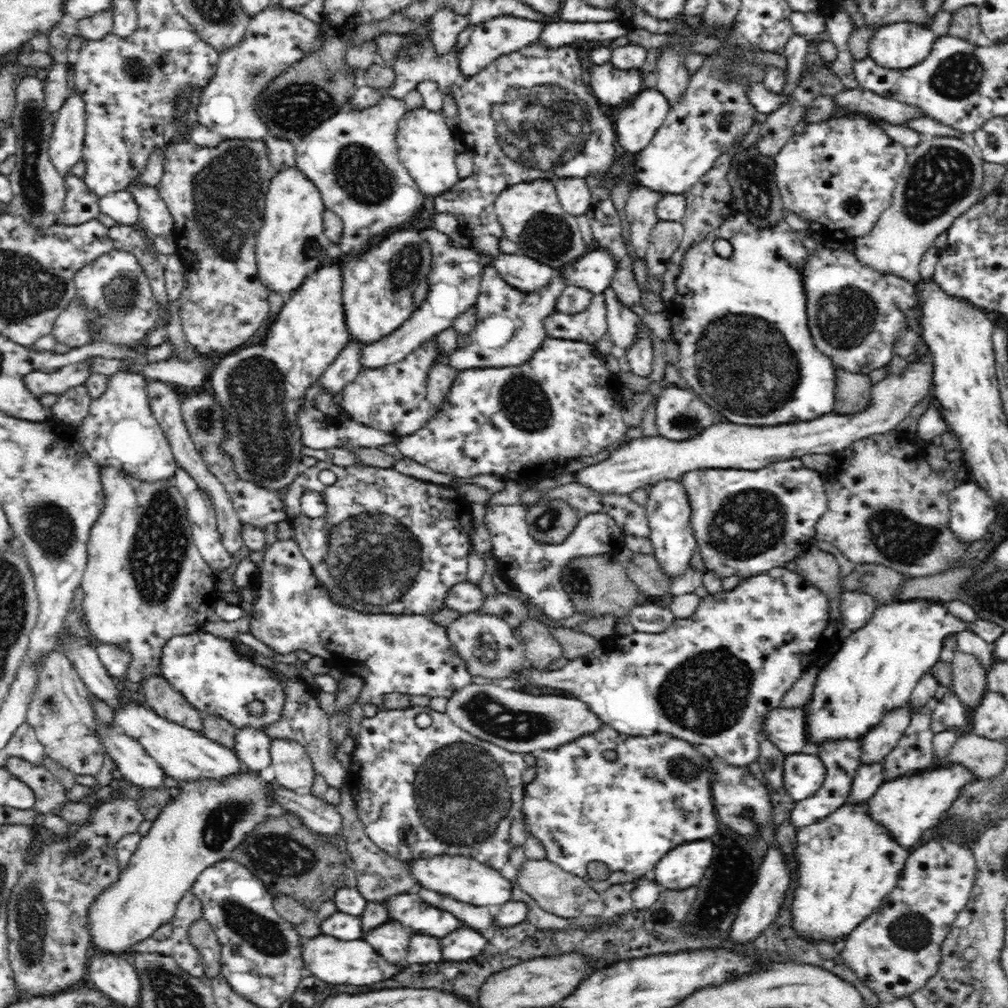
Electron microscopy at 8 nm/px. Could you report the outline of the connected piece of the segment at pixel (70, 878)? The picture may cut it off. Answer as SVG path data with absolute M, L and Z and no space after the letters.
M123 780L118 798L94 804L89 820L75 826L72 836L58 837L46 843L32 856L28 868L13 888L7 906L8 958L14 971L15 986L22 992L28 992L32 997L46 996L77 985L84 976L86 955L91 952L90 912L105 888L119 879L122 870L115 866L115 845L126 834L139 833L139 826L145 818L138 811L138 804L139 788Z

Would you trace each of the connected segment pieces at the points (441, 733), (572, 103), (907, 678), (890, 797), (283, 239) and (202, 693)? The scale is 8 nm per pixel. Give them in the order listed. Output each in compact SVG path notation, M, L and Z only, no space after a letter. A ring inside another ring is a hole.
M430 706L385 709L372 718L362 717L359 726L359 735L354 737L355 749L350 754L346 784L358 806L364 831L374 844L400 860L453 853L472 856L498 870L506 864L512 850L509 846L511 823L523 808L523 774L528 758L520 752L472 736L454 724L445 712L435 711ZM421 712L426 712L432 719L427 728L419 728L414 721Z
M430 31L424 34L424 38L419 38L419 34L400 35L388 32L374 36L370 41L376 43L376 54L382 56L381 60L394 71L396 78L388 89L376 89L367 83L358 83L351 97L351 104L355 108L374 106L382 98L403 100L408 92L415 90L415 86L424 80L437 82L443 97L448 94L458 104L458 140L471 154L473 171L467 178L460 179L448 192L435 196L433 206L436 213L451 213L458 220L460 231L469 237L477 250L481 250L485 263L490 264L490 256L501 252L499 241L503 237L503 230L497 219L495 204L498 195L506 188L536 179L584 179L590 172L613 171L610 167L615 158L614 128L596 96L590 94L588 86L582 82L582 66L573 46L546 49L538 43L532 43L516 52L500 55L490 66L472 76L466 76L460 70L459 53L454 45L448 52L439 54Z
M912 599L910 601L894 602L890 605L880 605L874 611L874 616L866 626L848 632L833 658L822 668L816 678L816 683L806 698L806 716L803 716L803 738L806 744L813 746L813 750L820 750L826 744L840 743L841 740L861 740L874 727L881 724L889 712L903 707L909 702L916 683L922 676L940 660L942 640L950 636L950 632L962 635L964 630L975 632L988 644L993 644L1006 629L993 620L977 619L966 623L954 616L941 602Z
M958 763L944 768L935 766L924 773L883 783L868 804L867 812L870 819L878 823L891 840L908 850L912 850L928 835L936 832L940 827L941 818L952 807L959 792L975 780L972 772Z
M296 164L284 165L282 169L275 172L270 179L269 188L265 198L265 215L263 225L257 236L256 260L258 274L261 281L269 291L280 293L286 297L289 293L297 291L302 287L306 277L316 272L320 267L329 262L326 254L331 240L325 233L323 216L325 207L321 192L316 184L306 176Z
M200 630L170 638L163 648L157 673L201 713L219 714L235 728L252 726L262 729L266 724L278 720L283 706L282 683L274 682L266 670L267 667L238 653L232 640ZM255 700L264 703L264 710L260 714L250 714L247 709L248 704Z

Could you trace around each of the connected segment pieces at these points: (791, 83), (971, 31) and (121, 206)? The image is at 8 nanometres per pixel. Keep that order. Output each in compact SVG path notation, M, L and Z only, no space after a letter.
M792 35L784 46L784 56L788 61L786 66L786 82L784 82L784 89L780 92L779 96L786 96L789 98L792 92L798 86L804 62L806 62L806 54L808 52L808 39L802 35Z
M966 5L955 10L951 15L947 34L982 47L992 44L982 32L979 7L976 5Z
M126 189L101 197L99 207L101 212L113 218L118 225L133 225L138 222L138 205L132 198L132 193Z

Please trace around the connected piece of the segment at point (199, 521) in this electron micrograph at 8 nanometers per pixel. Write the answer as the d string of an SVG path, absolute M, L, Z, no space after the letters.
M177 464L173 483L186 501L194 544L214 571L224 571L232 564L232 557L222 544L212 501L198 483Z

